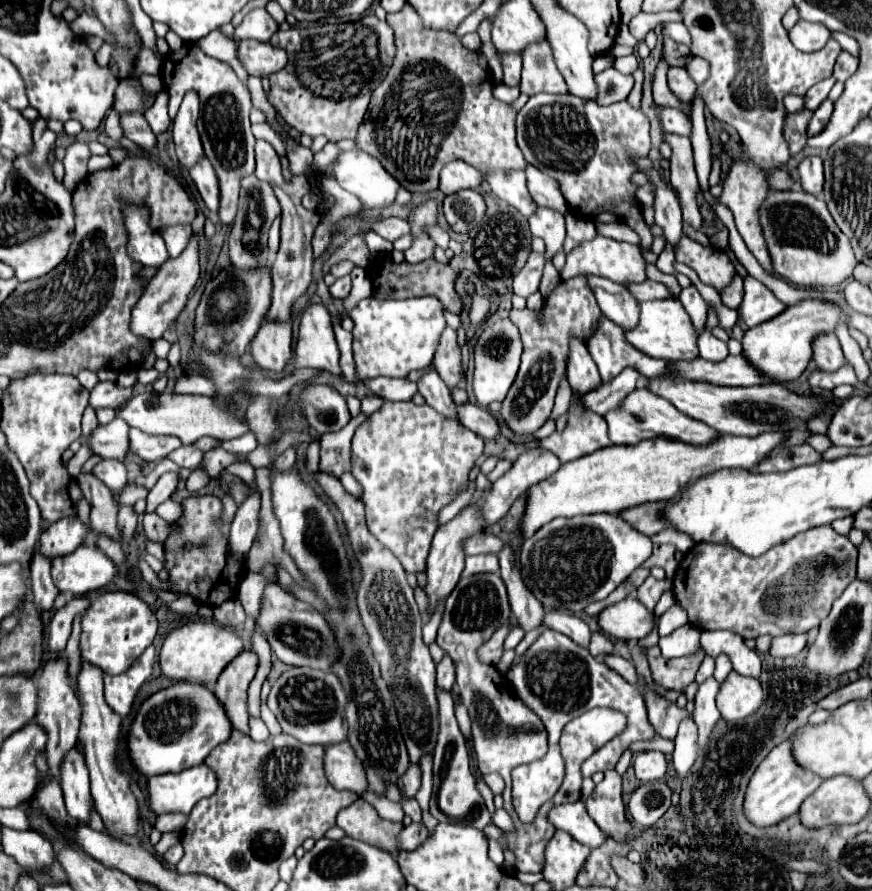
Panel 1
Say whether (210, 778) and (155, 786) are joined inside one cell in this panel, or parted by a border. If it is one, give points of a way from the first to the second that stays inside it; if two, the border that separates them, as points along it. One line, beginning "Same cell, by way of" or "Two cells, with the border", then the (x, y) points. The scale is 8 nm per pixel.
Same cell, by way of (210, 781), (174, 792)

